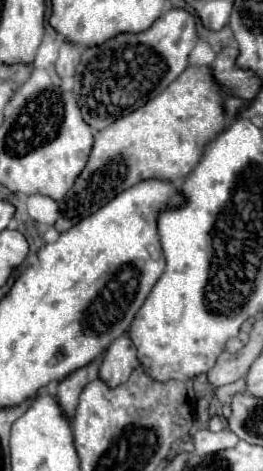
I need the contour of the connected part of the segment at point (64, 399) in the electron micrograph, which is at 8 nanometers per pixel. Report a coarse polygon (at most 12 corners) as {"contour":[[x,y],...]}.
{"contour":[[100,360],[72,372],[58,384],[64,416],[74,418],[82,390],[98,378]]}

